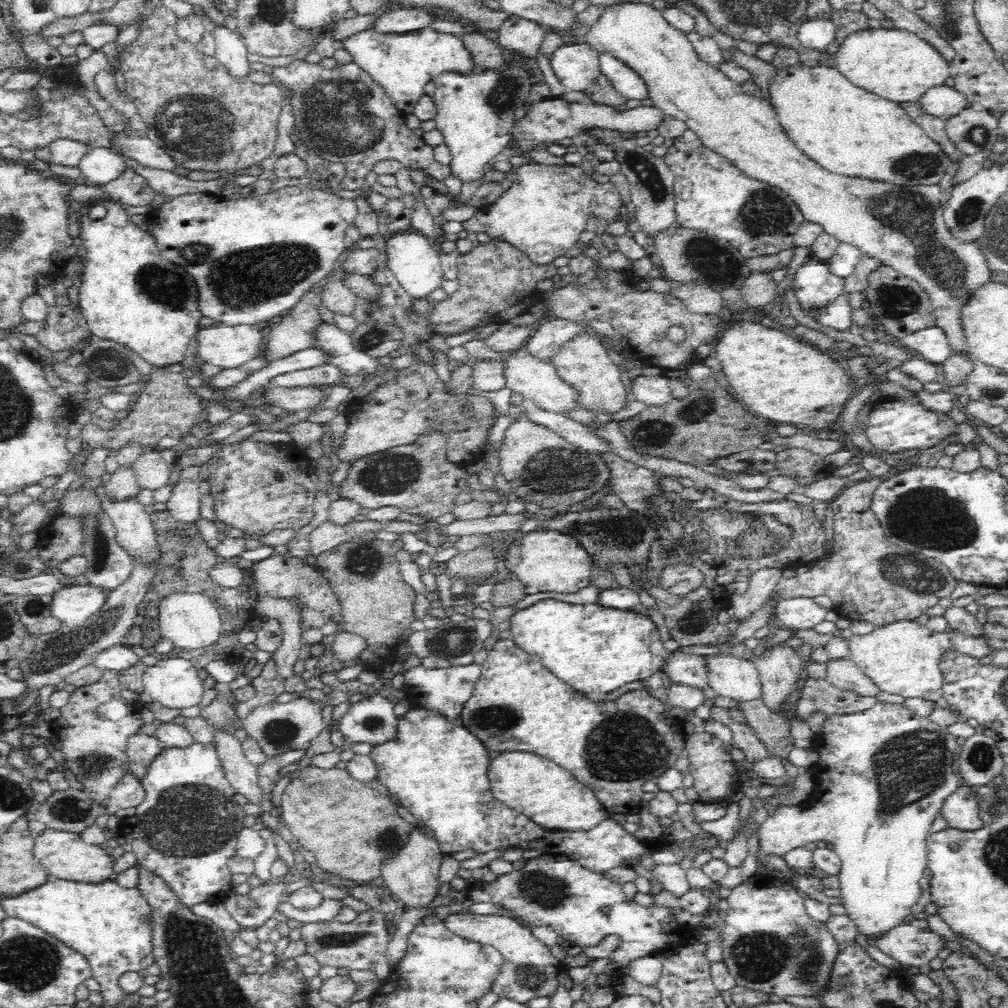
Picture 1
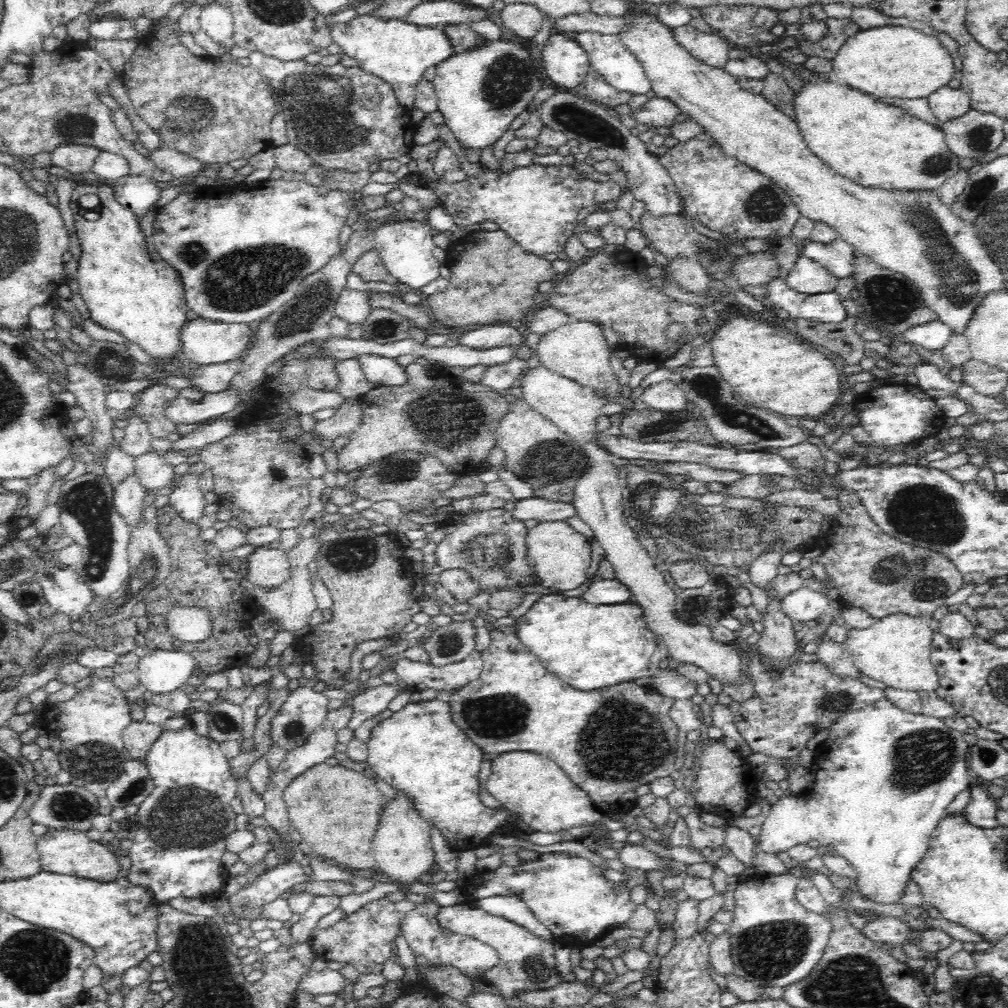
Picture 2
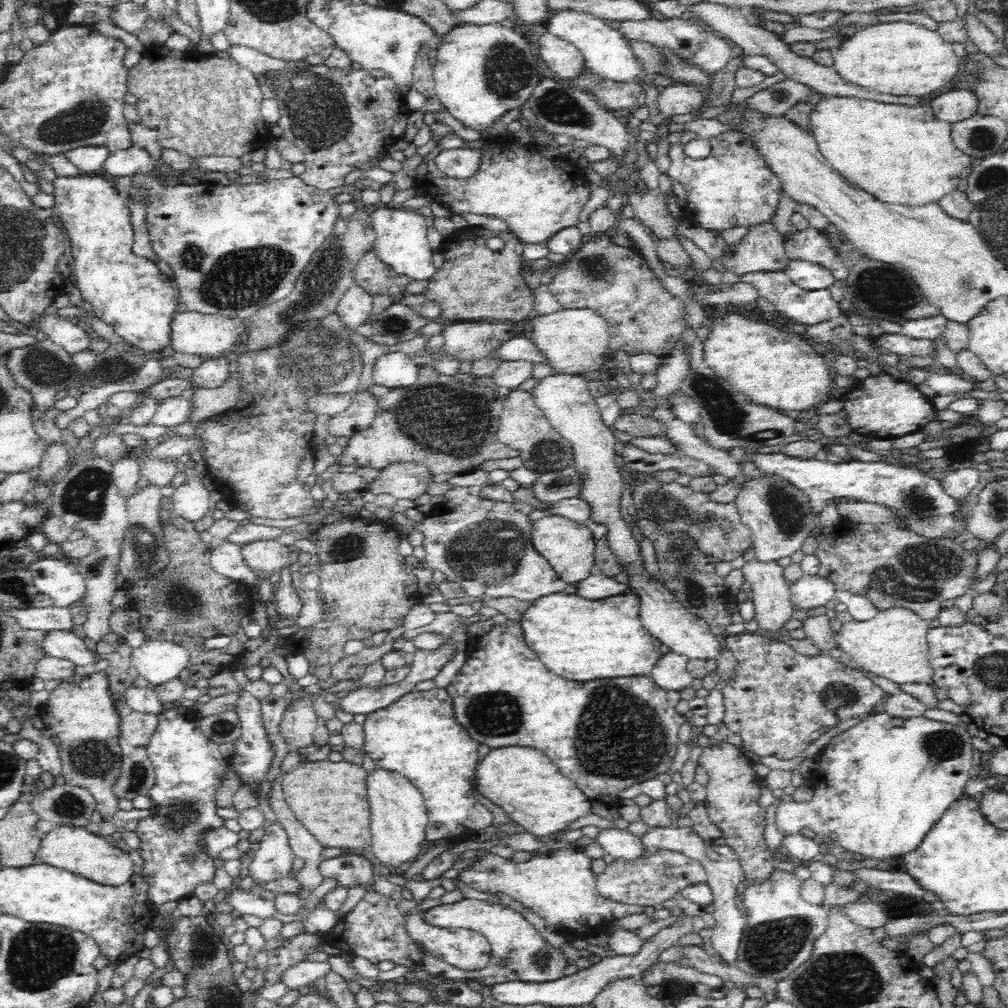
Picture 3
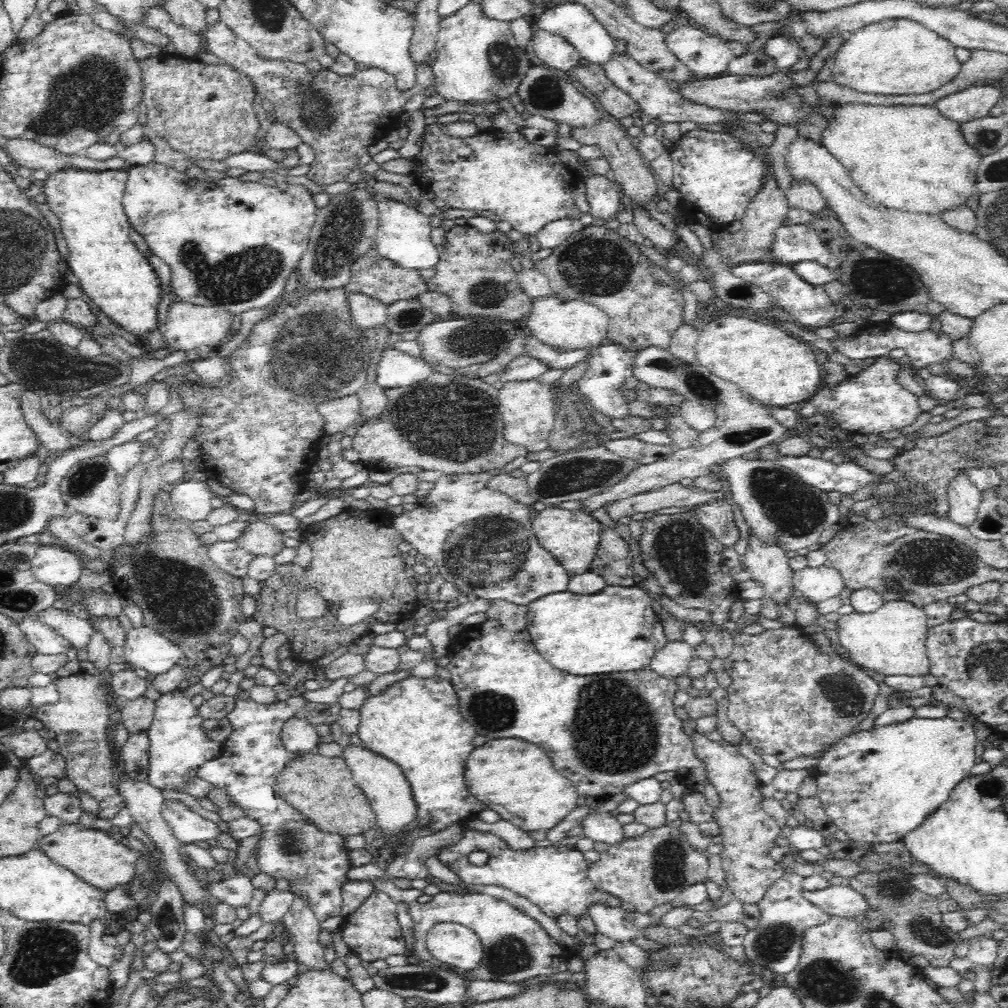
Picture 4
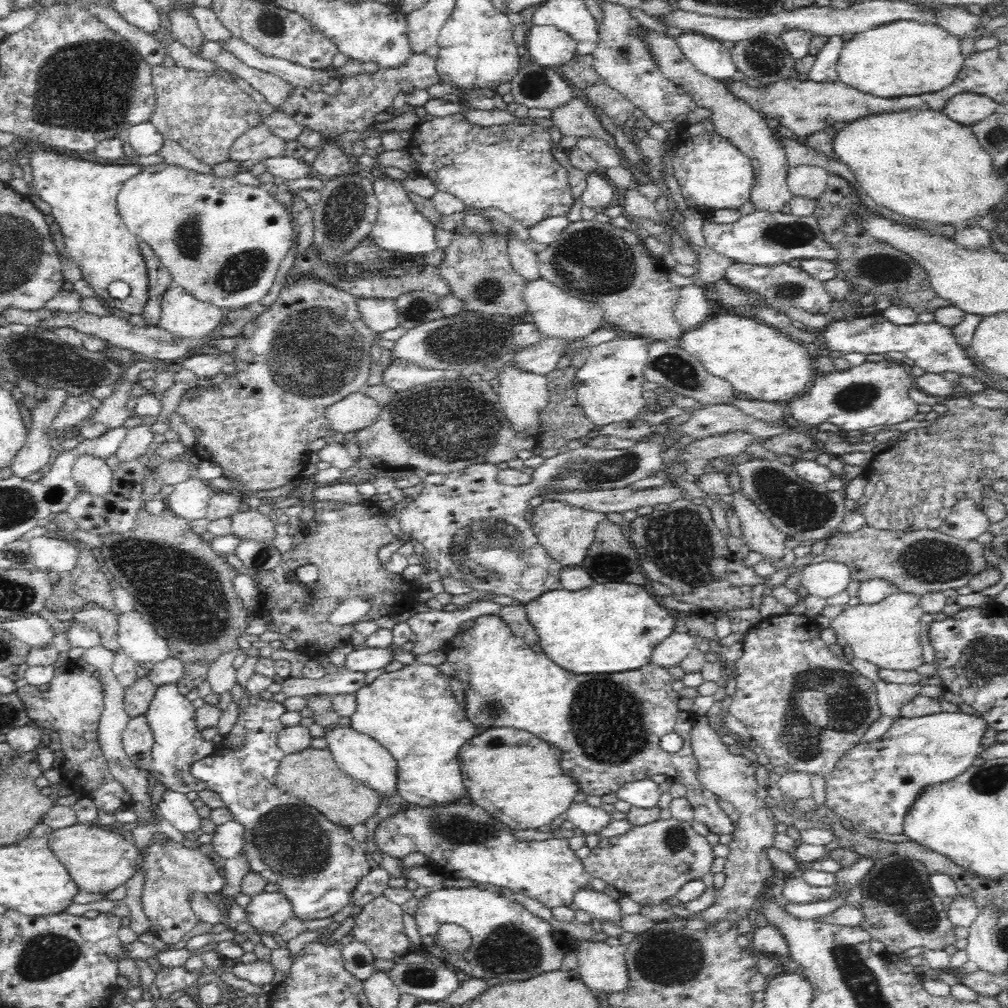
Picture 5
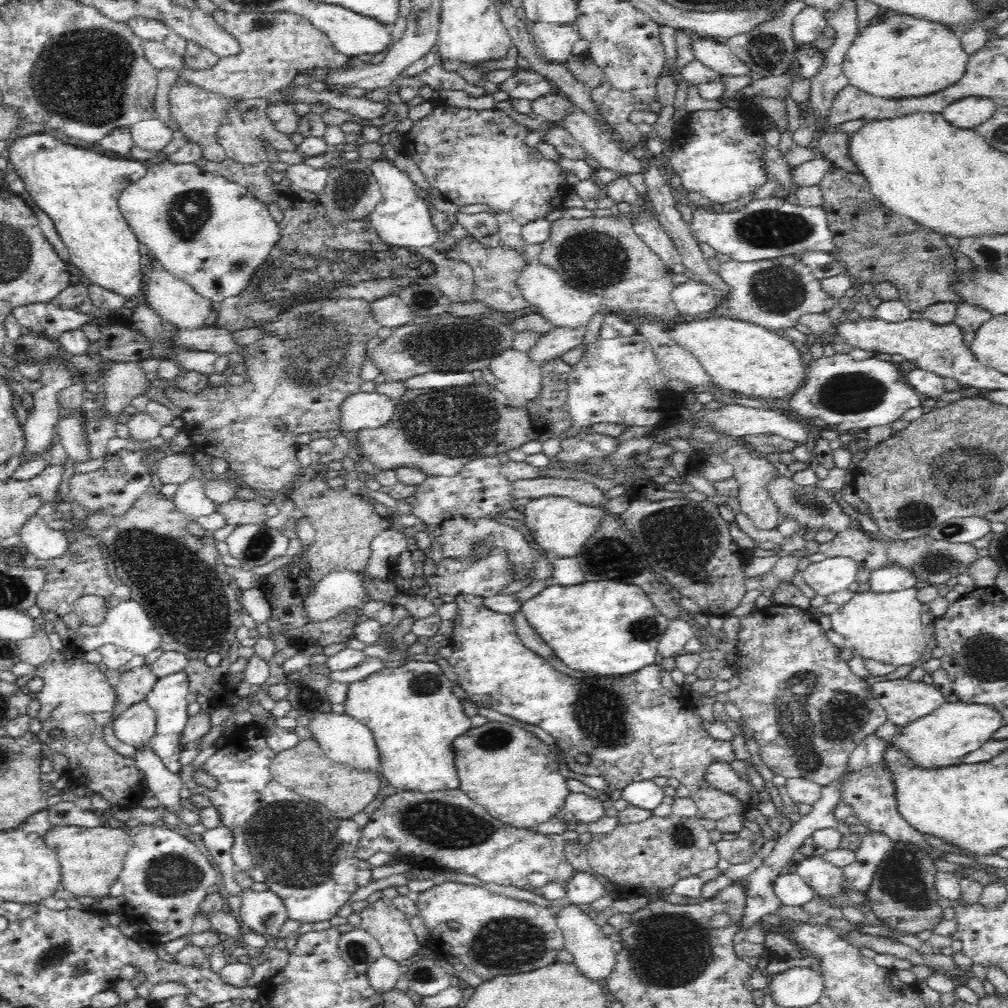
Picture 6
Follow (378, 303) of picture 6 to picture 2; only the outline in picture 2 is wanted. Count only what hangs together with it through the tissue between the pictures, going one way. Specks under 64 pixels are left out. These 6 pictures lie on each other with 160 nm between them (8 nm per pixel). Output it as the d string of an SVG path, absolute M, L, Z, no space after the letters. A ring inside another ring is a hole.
M344 288L336 300L334 314L341 318L345 325L361 324L372 310L366 292Z

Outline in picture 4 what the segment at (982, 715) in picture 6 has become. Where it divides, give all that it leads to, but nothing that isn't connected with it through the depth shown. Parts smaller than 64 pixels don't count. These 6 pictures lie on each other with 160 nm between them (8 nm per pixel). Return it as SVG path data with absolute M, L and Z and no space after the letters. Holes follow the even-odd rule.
M910 718L908 720L895 722L892 724L872 726L869 730L856 731L846 736L838 737L824 752L822 752L816 770L820 771L817 778L817 797L820 799L822 810L833 822L837 830L842 830L850 842L858 844L880 845L884 843L900 842L904 836L918 830L920 826L928 820L931 813L936 812L950 798L952 790L960 782L963 782L976 765L976 755L974 747L976 746L976 735L974 726L970 719L953 720L952 718L930 719L930 718Z

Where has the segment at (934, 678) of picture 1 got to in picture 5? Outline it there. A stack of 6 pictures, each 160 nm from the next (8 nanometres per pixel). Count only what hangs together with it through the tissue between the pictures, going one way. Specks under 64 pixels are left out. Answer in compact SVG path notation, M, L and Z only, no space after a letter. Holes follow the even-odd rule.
M898 591L874 606L856 604L844 609L831 620L830 627L838 638L846 640L846 645L852 649L854 658L870 662L879 670L916 671L918 666L925 663L920 621L924 611L919 600L919 596Z

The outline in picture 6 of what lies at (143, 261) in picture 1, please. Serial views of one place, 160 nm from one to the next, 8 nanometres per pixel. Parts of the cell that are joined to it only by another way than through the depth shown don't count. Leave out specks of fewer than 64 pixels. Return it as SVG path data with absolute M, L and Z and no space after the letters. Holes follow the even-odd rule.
M40 133L13 137L8 142L4 155L10 167L13 167L19 176L19 180L25 183L25 189L32 201L54 221L58 235L70 252L72 264L82 276L86 276L92 285L120 294L126 301L138 300L144 284L142 266L144 249L121 214L118 200L130 182L136 182L147 174L149 163L136 161L131 157L100 155L94 147L89 149L72 147L71 143L60 142L59 139L52 138L50 134Z

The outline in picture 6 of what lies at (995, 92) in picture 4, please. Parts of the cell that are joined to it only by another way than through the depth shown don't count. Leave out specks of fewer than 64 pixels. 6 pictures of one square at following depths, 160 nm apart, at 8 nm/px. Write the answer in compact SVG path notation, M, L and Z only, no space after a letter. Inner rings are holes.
M969 96L951 102L942 114L952 126L974 129L986 122L995 113L996 108L997 104L989 98Z

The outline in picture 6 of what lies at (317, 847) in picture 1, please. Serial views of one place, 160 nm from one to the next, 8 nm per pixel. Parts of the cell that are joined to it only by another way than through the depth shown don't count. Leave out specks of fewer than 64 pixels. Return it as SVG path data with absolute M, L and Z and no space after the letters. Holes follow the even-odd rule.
M300 740L298 746L276 754L271 762L271 778L283 787L288 787L301 797L309 798L328 809L335 819L352 819L364 812L364 808L374 802L380 780L372 773L360 772L336 764L324 754L318 741Z

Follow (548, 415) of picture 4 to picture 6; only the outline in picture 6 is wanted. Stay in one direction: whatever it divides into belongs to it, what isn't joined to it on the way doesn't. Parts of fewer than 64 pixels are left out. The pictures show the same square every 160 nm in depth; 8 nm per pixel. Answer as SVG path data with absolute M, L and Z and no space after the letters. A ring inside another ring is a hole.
M508 348L499 357L492 359L488 369L496 376L495 388L506 395L509 409L526 409L530 402L534 402L540 396L542 371L528 358L526 351Z

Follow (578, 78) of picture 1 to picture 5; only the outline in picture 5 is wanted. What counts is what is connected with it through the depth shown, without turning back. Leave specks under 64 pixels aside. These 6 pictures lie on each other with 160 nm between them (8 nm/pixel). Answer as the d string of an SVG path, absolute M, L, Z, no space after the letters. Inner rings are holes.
M528 26L527 59L537 65L558 68L576 56L576 41L553 26Z

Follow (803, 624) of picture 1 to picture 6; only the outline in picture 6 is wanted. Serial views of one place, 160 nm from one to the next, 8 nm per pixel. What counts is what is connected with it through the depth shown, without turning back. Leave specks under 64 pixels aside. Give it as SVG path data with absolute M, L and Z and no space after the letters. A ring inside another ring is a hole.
M842 556L825 558L811 563L803 569L803 578L817 595L830 596L848 589L856 579L857 564L851 558Z

